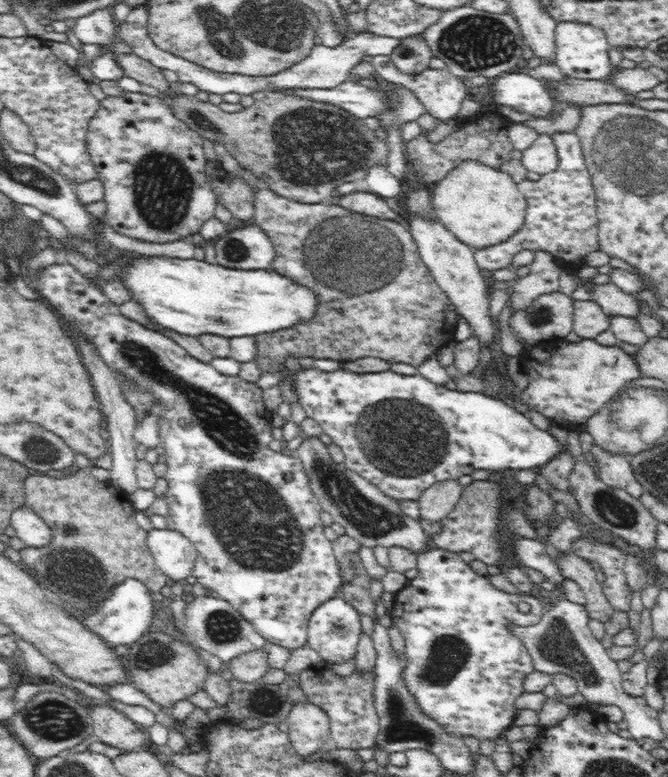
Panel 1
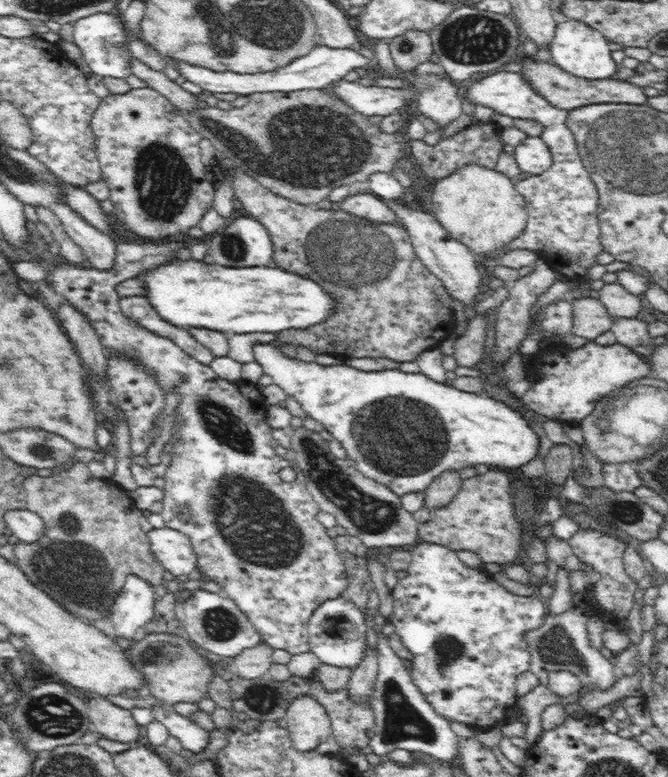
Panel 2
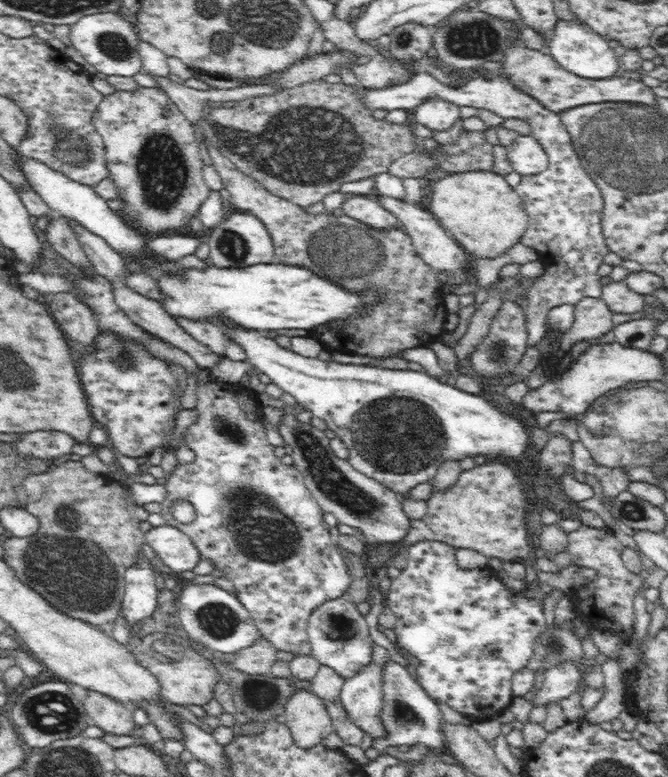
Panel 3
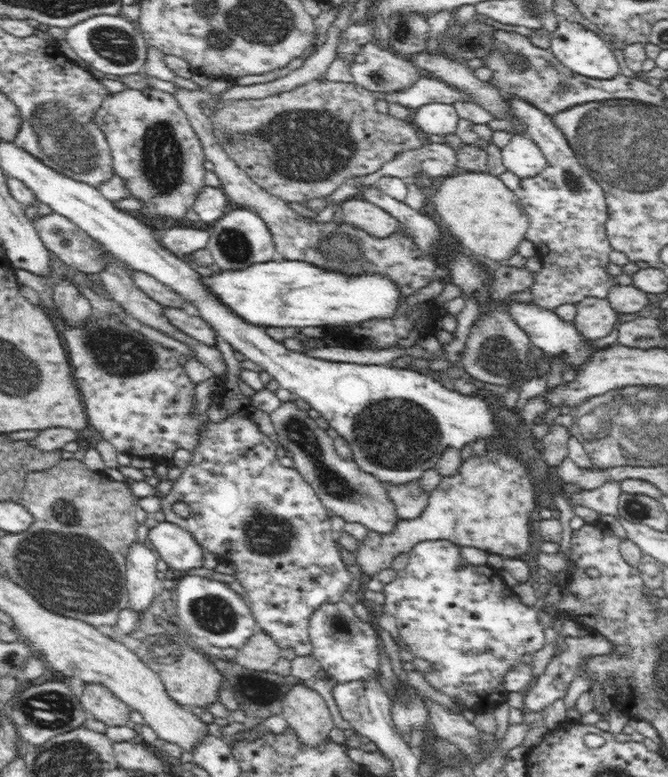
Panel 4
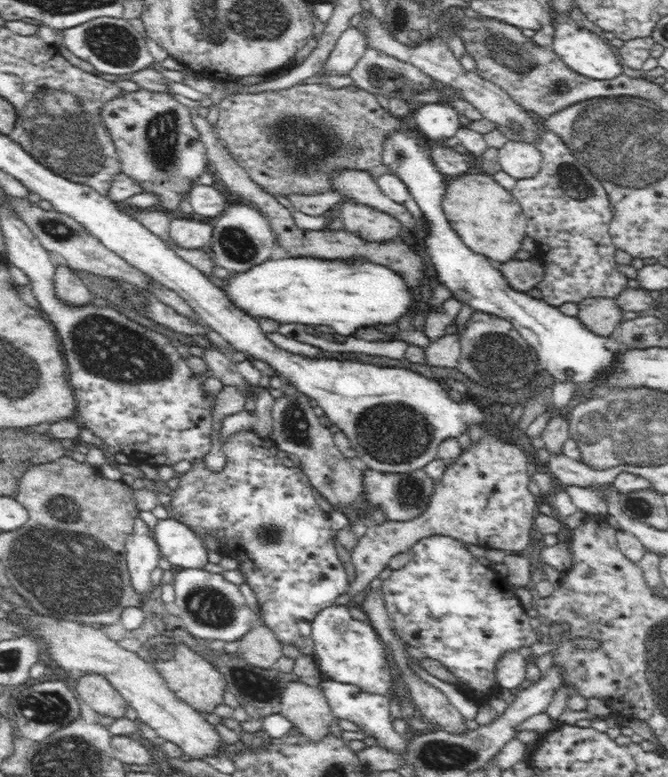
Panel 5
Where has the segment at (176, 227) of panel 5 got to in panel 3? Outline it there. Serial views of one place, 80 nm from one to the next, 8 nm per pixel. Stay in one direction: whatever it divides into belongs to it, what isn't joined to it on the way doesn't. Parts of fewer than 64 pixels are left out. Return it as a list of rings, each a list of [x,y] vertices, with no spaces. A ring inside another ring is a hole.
[[[191,234],[161,235],[148,241],[148,249],[156,257],[180,262],[182,257],[194,255],[202,243],[200,237]]]

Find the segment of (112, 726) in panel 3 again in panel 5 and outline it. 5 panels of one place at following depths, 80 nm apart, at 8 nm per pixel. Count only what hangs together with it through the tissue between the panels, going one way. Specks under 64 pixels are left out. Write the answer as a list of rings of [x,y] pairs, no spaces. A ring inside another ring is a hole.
[[[82,674],[71,681],[77,698],[84,700],[99,714],[108,714],[118,720],[129,704],[101,674]]]

